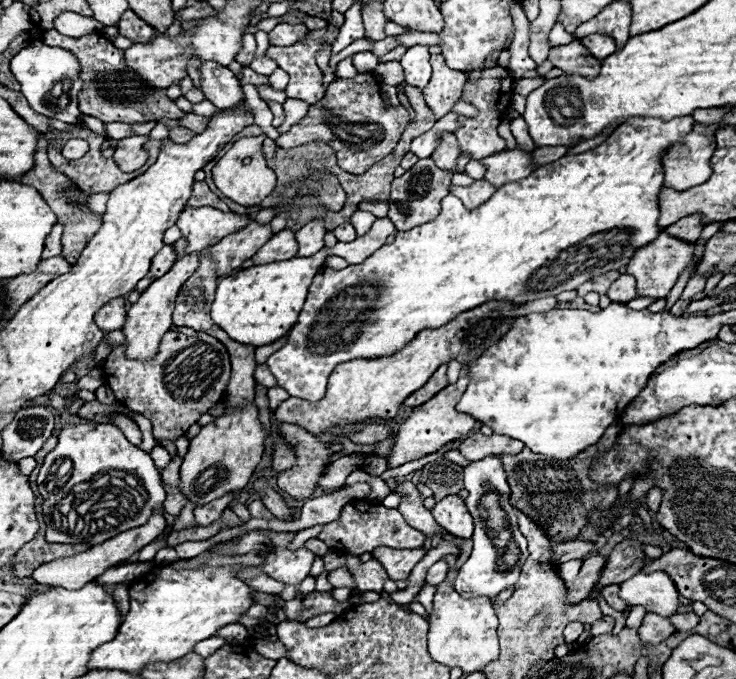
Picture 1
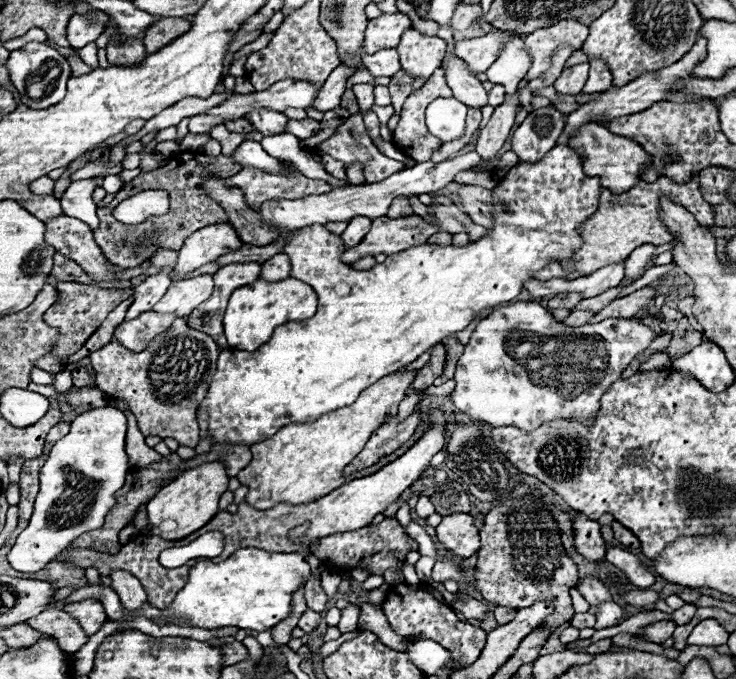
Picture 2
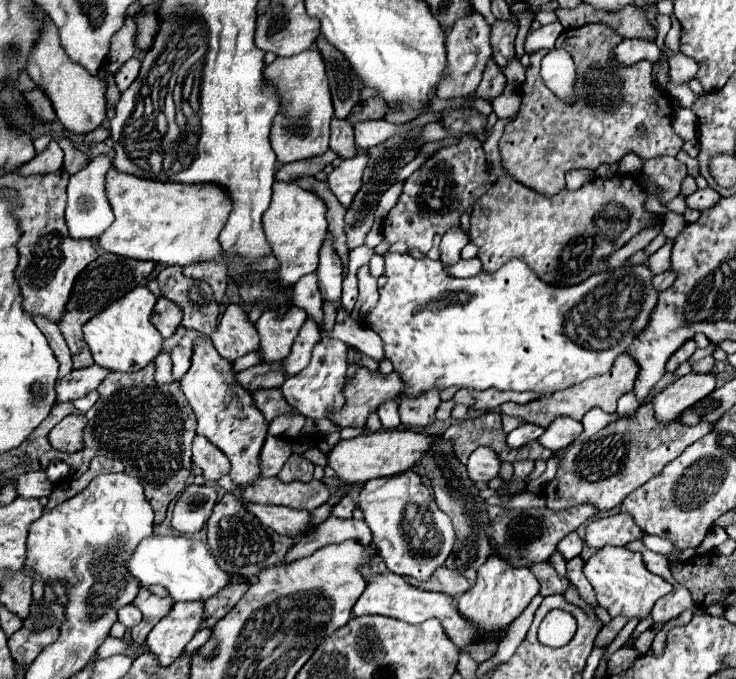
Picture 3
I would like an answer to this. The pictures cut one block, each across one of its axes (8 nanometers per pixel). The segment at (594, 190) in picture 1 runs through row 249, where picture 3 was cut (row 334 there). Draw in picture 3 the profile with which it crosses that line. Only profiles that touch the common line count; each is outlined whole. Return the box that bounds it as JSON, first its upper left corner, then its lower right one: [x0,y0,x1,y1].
[366,254,660,396]

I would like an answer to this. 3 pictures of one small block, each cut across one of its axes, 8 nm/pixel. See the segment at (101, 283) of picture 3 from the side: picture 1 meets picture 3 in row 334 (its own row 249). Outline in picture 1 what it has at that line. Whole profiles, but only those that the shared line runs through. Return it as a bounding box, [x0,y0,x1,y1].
[20,134,102,264]

